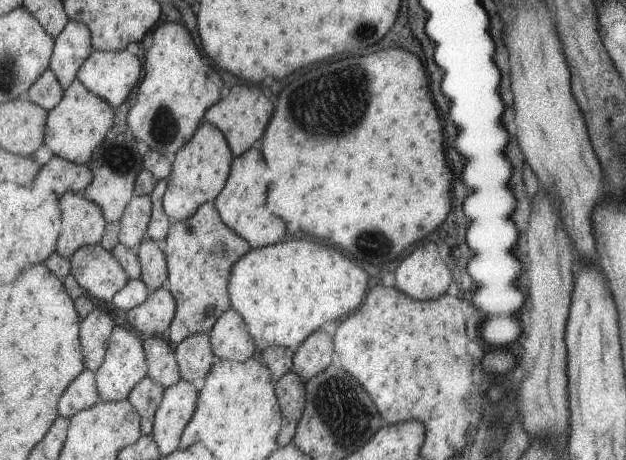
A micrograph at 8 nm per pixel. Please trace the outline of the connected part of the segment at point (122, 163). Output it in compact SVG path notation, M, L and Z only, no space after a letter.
M105 136L103 142L94 148L87 167L92 172L91 182L80 193L83 198L96 204L103 213L106 223L118 221L127 206L129 200L134 194L136 176L142 171L142 158L139 154L131 152L121 140L125 136L115 136L109 140Z

